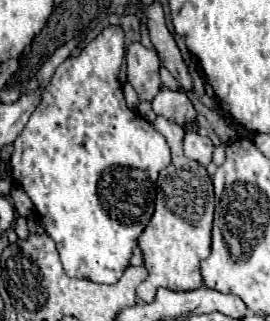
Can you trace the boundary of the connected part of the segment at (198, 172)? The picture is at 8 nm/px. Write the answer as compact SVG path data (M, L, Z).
M158 116L154 128L166 138L172 150L172 164L160 172L156 210L146 230L138 238L138 246L144 254L144 266L148 278L136 288L142 302L152 302L158 288L168 290L196 290L202 282L200 262L210 256L212 246L212 212L214 212L214 188L206 174L206 168L188 160L182 154L184 128Z

